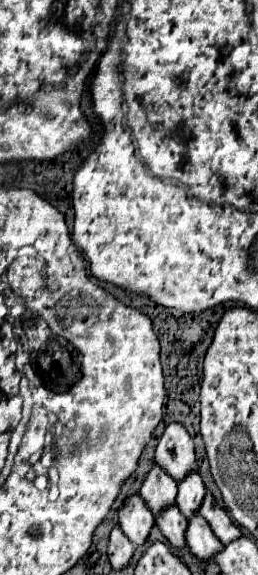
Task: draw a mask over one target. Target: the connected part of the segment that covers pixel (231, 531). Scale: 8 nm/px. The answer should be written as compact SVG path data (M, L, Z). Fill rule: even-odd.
M207 490L207 494L205 494L205 498L203 498L203 506L199 508L199 512L201 512L201 516L209 522L211 530L215 532L215 536L217 536L223 544L229 544L231 540L239 538L241 530L233 524L229 512L227 512L223 506L217 504L217 500L213 498L213 494L211 494L209 490Z

